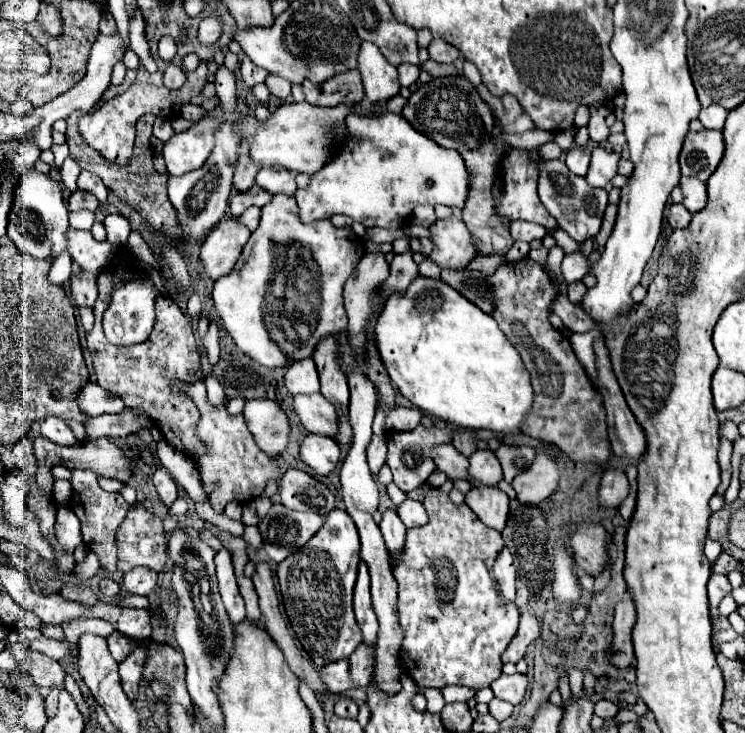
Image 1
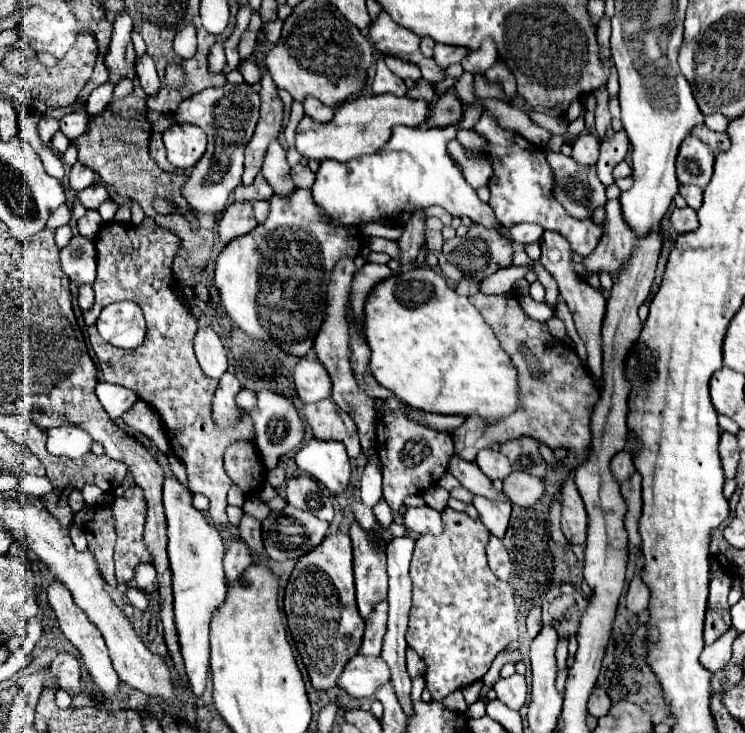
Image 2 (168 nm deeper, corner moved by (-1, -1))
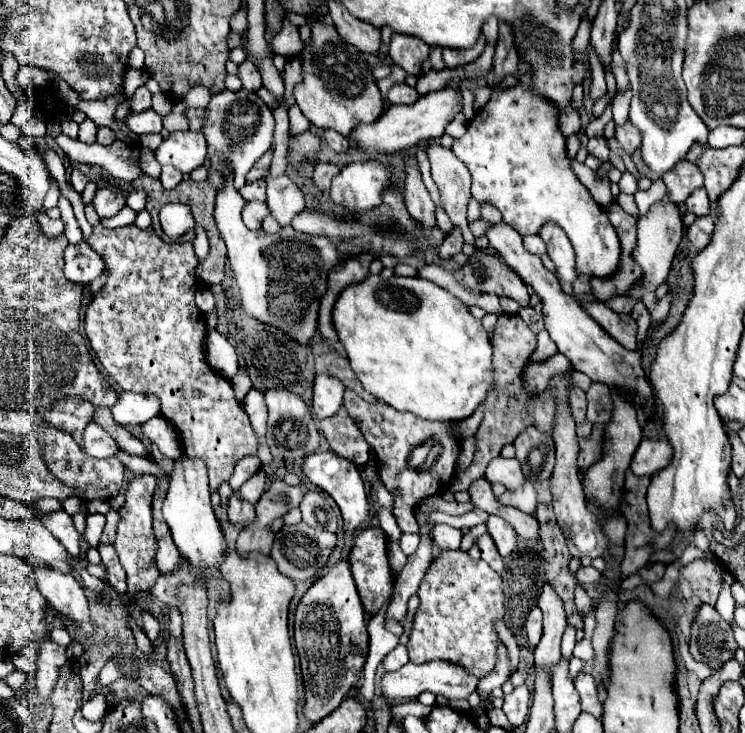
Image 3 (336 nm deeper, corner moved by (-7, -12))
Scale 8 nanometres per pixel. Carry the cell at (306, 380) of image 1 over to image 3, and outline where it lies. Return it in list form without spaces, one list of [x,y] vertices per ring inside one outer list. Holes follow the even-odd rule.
[[[318,374],[314,380],[314,404],[312,404],[316,416],[320,420],[334,416],[342,406],[342,394],[344,384],[338,378]]]

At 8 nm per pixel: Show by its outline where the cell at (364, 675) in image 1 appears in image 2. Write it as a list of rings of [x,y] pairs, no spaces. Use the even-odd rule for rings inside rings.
[[[380,601],[372,613],[372,617],[366,621],[366,631],[360,645],[360,655],[380,655],[382,653],[382,639],[386,633],[386,601]]]

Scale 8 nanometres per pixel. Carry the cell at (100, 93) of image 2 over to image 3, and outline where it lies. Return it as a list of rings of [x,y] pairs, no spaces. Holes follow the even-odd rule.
[[[84,120],[80,124],[80,134],[78,134],[80,140],[96,140],[96,124],[92,120]]]

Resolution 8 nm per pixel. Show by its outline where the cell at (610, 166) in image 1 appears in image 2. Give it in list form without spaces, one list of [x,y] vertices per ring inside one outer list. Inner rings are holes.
[[[620,131],[612,139],[604,139],[600,143],[600,157],[598,157],[598,163],[596,163],[596,173],[598,173],[598,179],[606,187],[614,183],[612,169],[626,157],[628,145],[630,145],[630,141],[628,141],[624,131]]]

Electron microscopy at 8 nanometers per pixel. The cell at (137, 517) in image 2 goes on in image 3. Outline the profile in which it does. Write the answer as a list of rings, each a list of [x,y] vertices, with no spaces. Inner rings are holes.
[[[142,474],[136,476],[128,482],[126,486],[126,502],[124,506],[118,510],[118,536],[114,542],[116,554],[120,558],[120,564],[126,570],[126,578],[128,578],[128,594],[136,596],[140,592],[150,592],[152,584],[156,584],[160,572],[156,568],[156,538],[154,538],[154,530],[152,530],[152,496],[154,496],[154,488],[156,488],[156,478],[152,474]]]

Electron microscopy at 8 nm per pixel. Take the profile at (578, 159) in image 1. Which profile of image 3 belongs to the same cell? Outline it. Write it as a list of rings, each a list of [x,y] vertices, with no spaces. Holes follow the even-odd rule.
[[[598,136],[598,138],[590,138],[588,140],[588,152],[596,158],[602,158],[602,160],[608,160],[608,142],[604,136]]]

